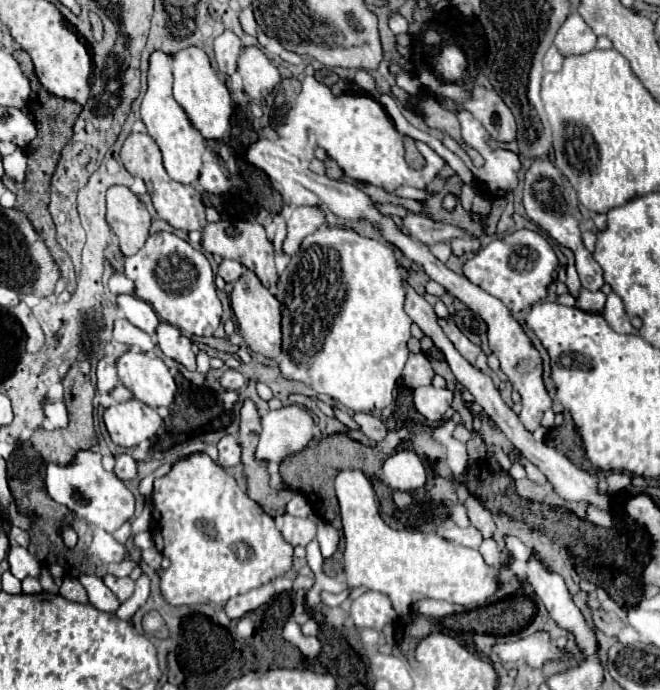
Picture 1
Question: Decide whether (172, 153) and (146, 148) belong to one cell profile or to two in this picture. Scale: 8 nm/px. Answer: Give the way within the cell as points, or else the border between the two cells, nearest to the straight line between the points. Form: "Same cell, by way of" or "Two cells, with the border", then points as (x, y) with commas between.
Two cells, with the border (147, 134), (157, 143), (167, 174), (175, 182), (195, 185)

